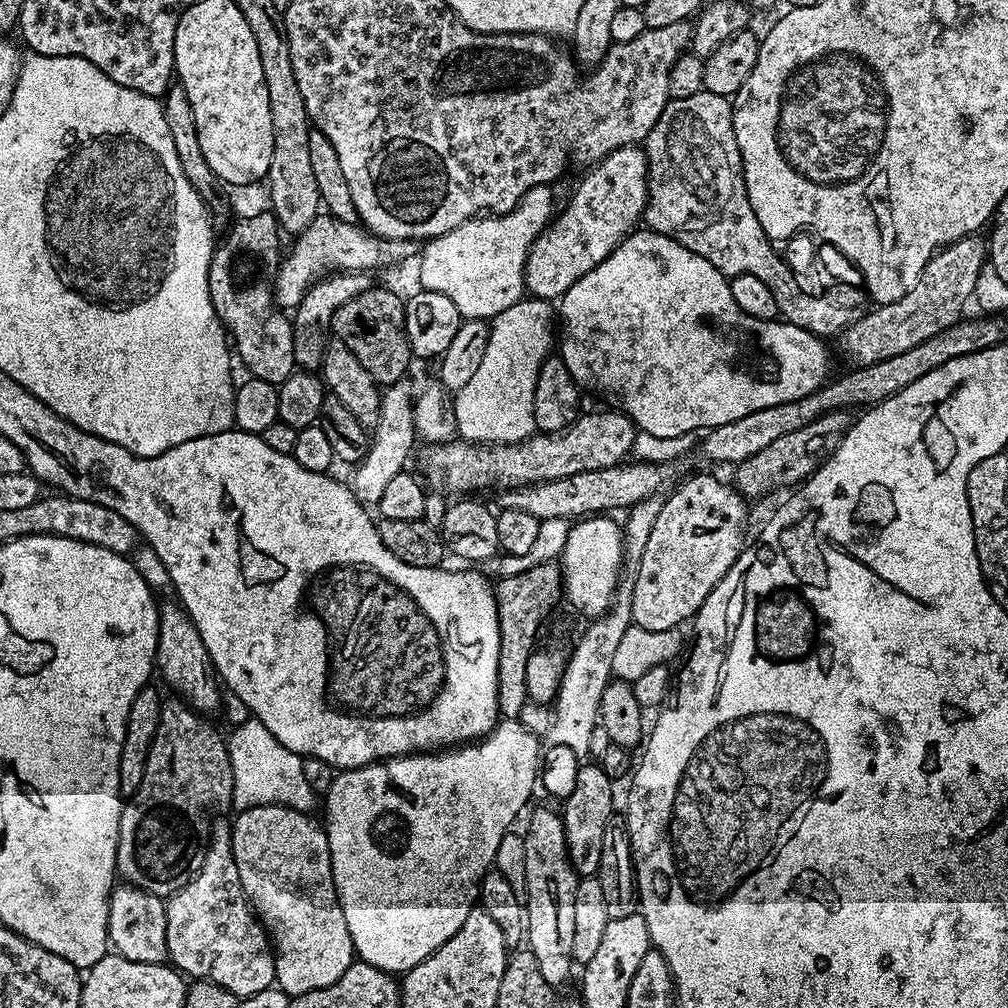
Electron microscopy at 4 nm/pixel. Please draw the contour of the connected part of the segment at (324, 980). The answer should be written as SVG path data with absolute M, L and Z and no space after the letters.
M267 804L266 806L251 808L239 813L235 818L237 820L234 820L232 824L234 862L238 866L238 878L240 879L240 885L244 888L244 895L253 913L258 917L260 923L264 925L264 930L268 933L271 943L274 945L276 984L288 997L295 998L306 994L310 990L322 990L326 986L338 982L338 978L342 978L342 974L346 974L346 970L354 963L354 949L350 938L350 930L346 926L346 914L342 914L340 899L336 897L336 883L332 877L332 859L330 858L327 831L321 825L319 828L311 820L313 818L311 815L295 812L293 808L286 808L283 804Z

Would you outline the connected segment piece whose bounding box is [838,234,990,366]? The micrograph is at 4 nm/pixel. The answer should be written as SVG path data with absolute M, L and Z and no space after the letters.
M963 236L955 244L941 248L926 262L915 286L902 294L898 302L873 307L873 312L866 313L861 320L853 319L838 336L840 348L853 360L851 363L863 366L902 354L902 350L910 350L910 346L918 346L918 342L926 342L926 338L934 338L934 334L957 324L965 315L968 300L970 304L974 297L979 270L990 256L989 241L982 237Z

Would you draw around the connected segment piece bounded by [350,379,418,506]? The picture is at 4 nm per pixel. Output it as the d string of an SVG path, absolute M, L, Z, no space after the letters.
M403 379L383 389L378 422L375 428L371 429L368 452L363 460L355 465L353 472L356 473L353 474L352 480L350 479L352 493L365 506L379 505L390 478L394 478L394 474L405 471L407 464L404 463L412 452L412 443L417 443L413 408L414 388L411 388L408 383L407 379Z

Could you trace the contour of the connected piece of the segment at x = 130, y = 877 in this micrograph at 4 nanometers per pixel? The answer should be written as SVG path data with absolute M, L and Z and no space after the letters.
M172 698L176 700L168 700L165 699L160 706L160 717L158 718L158 730L154 734L154 738L152 739L152 745L150 746L150 754L148 755L148 761L146 762L146 774L142 774L142 786L138 786L138 790L136 791L136 795L131 797L121 807L120 809L120 833L118 834L118 846L116 847L116 871L118 873L119 879L123 881L125 885L131 886L133 888L140 888L143 892L149 892L150 894L154 894L155 896L161 898L167 898L169 896L174 895L178 890L182 890L182 886L186 886L191 882L193 876L196 875L197 872L200 871L200 867L204 864L204 849L208 846L208 836L212 832L212 823L215 820L221 819L225 815L224 811L229 811L232 808L232 787L234 786L234 774L232 773L232 763L230 762L230 754L228 753L228 745L226 743L225 737L222 735L220 737L220 732L215 728L214 725L211 724L211 719L205 718L201 713L197 712L195 708L189 708L187 703L183 699L180 698Z

